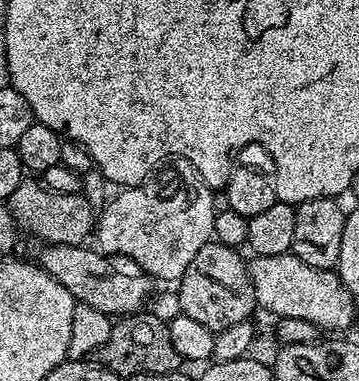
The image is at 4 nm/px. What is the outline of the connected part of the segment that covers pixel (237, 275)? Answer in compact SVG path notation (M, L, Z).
M215 240L207 242L178 279L180 313L190 316L190 320L198 320L198 324L206 324L206 328L214 332L230 328L230 324L249 321L253 317L252 309L257 309L258 303L248 262L240 253L237 247L223 246Z

